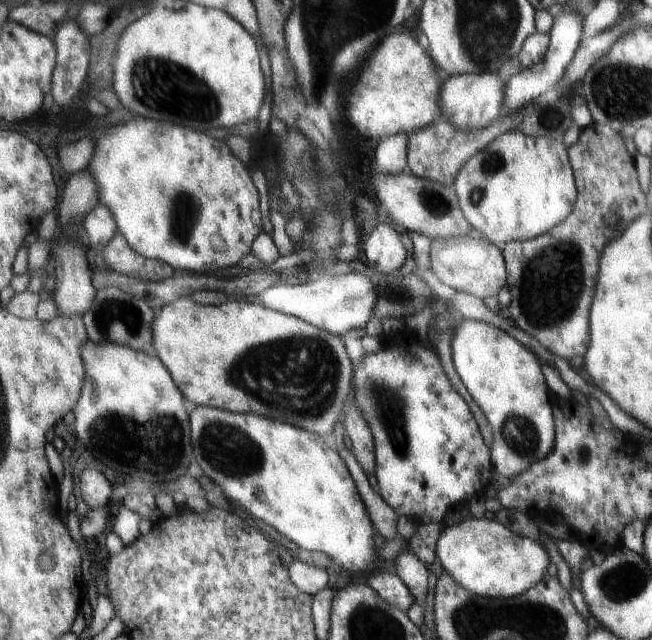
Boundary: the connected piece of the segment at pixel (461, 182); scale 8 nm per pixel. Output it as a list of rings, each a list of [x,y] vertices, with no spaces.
[[[508,131],[474,153],[453,182],[461,213],[473,228],[502,250],[510,241],[529,241],[548,233],[572,212],[578,191],[569,156],[562,141],[546,137],[530,137],[523,132]]]

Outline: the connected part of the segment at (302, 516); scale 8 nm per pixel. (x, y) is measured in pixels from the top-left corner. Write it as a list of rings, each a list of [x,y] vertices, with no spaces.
[[[218,407],[197,408],[196,412],[192,412],[191,420],[196,462],[203,474],[218,484],[230,501],[238,502],[246,513],[264,520],[300,548],[317,550],[330,556],[343,573],[355,575],[370,566],[370,562],[375,560],[372,540],[375,528],[372,528],[365,504],[358,496],[356,484],[340,453],[326,448],[316,434],[268,416],[234,414],[218,410]]]

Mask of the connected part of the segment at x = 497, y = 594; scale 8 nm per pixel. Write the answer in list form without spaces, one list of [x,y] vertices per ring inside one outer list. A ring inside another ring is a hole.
[[[471,517],[452,527],[444,526],[436,541],[435,558],[438,558],[443,572],[451,575],[462,588],[469,590],[473,595],[497,599],[518,597],[525,593],[542,580],[544,570],[548,566],[548,554],[544,552],[539,541],[534,541],[529,537],[522,538],[510,532],[508,528],[504,528],[497,520],[489,520],[486,517],[481,519]]]

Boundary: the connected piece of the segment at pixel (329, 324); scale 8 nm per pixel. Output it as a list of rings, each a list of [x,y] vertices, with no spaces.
[[[353,265],[346,272],[345,275],[337,275],[334,271],[327,273],[323,270],[321,278],[302,285],[297,282],[285,286],[279,283],[270,285],[252,300],[275,311],[305,319],[335,335],[343,335],[352,329],[364,329],[377,306],[375,282],[365,265],[358,265],[358,268]]]

